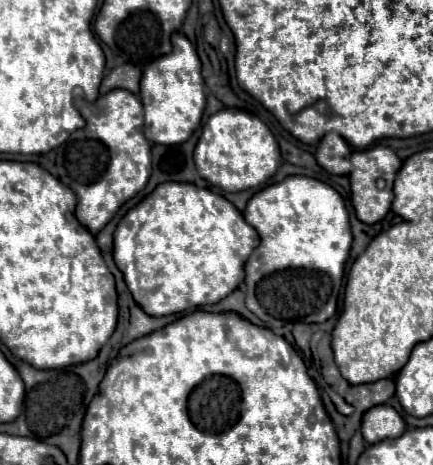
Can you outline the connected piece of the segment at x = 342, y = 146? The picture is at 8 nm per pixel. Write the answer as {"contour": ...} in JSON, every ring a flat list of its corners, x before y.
{"contour":[[327,133,321,139,315,157,317,163,333,175,347,175,351,171,351,145,337,133]]}

